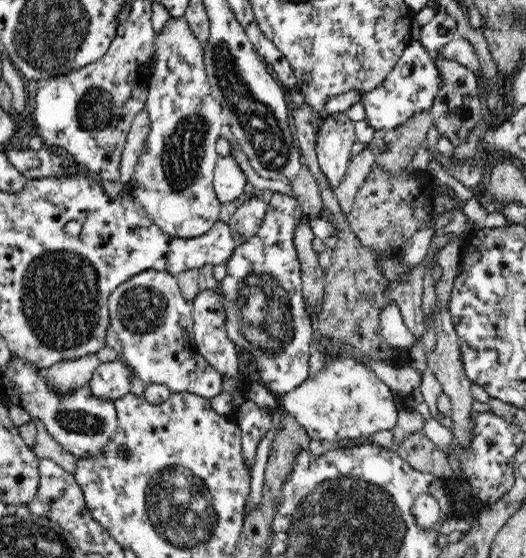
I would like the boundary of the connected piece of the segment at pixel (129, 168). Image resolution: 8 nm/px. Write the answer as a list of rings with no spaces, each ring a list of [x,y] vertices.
[[[146,111],[141,112],[131,126],[129,137],[120,160],[120,183],[127,185],[135,173],[135,166],[139,162],[139,157],[145,149],[145,142],[151,127],[149,114]]]

